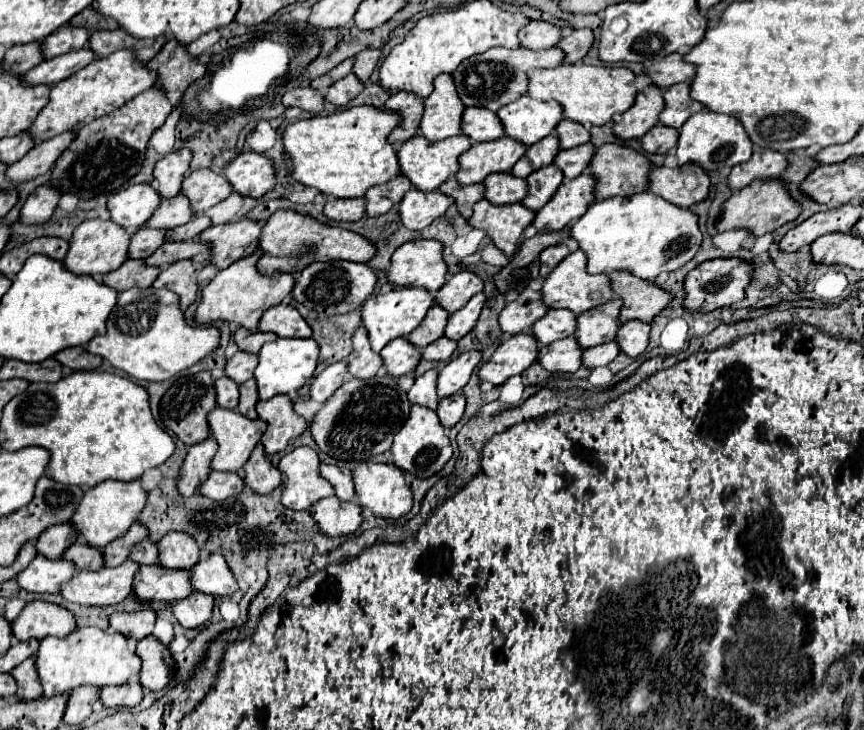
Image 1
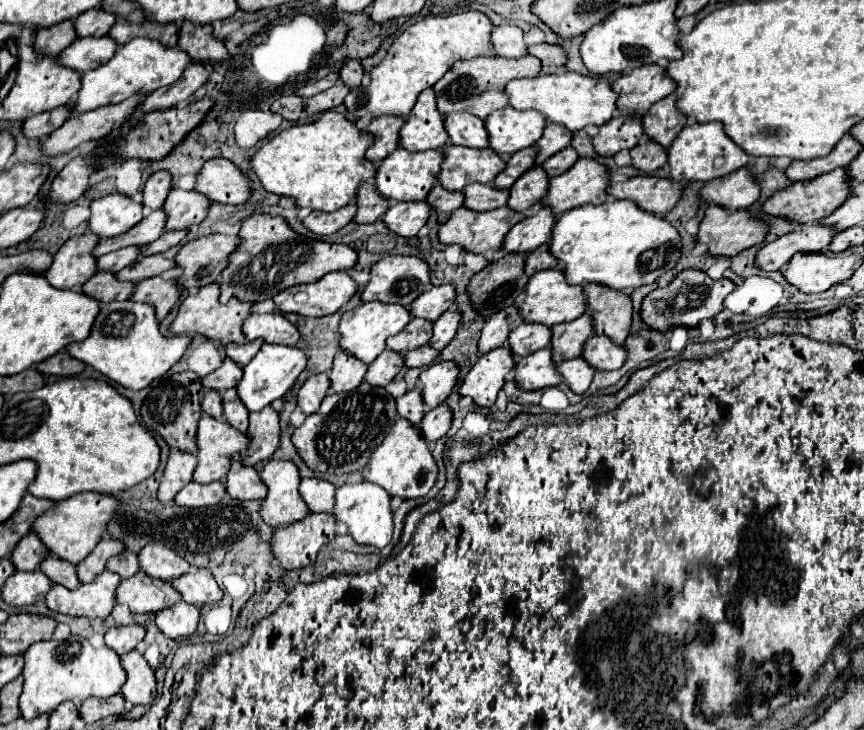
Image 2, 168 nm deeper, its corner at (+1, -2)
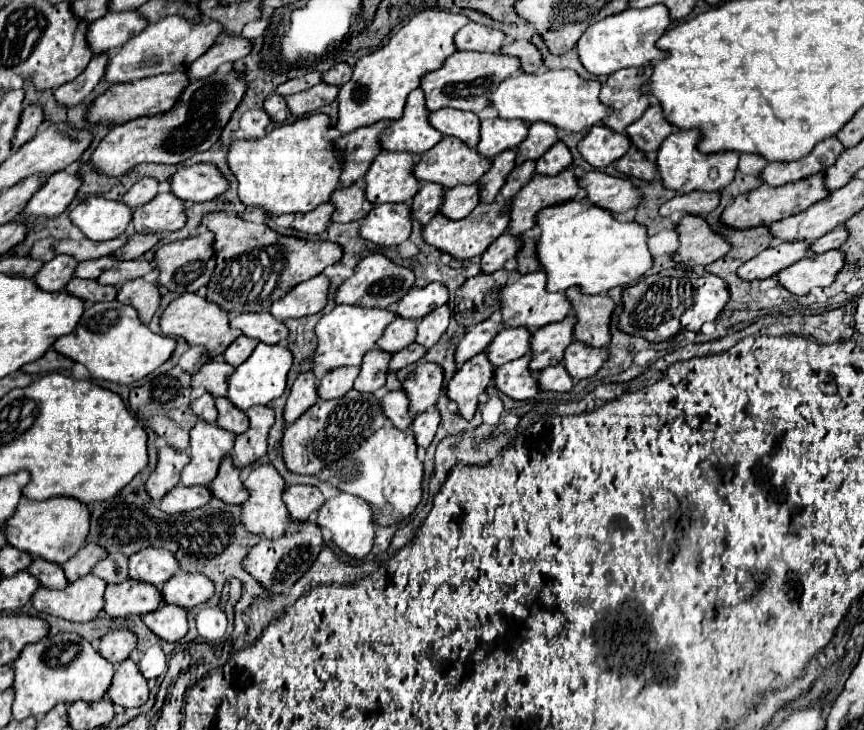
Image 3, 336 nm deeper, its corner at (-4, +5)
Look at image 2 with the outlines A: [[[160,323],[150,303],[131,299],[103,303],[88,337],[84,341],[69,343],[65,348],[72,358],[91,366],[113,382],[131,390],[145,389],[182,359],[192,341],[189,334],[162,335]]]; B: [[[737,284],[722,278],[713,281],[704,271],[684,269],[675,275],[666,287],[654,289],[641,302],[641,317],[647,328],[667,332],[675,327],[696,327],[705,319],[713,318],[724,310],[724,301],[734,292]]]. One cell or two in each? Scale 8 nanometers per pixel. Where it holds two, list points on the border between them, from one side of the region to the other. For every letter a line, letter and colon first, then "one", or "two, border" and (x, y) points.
A: one
B: one

